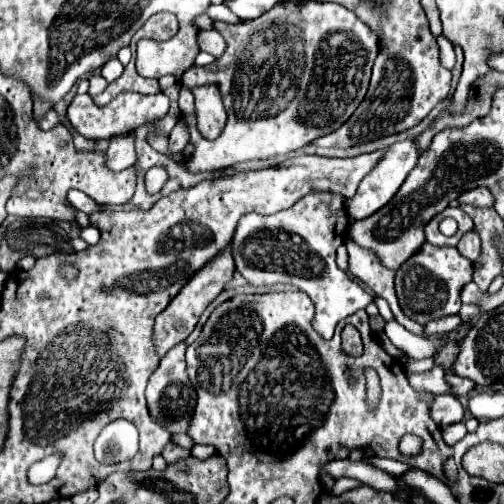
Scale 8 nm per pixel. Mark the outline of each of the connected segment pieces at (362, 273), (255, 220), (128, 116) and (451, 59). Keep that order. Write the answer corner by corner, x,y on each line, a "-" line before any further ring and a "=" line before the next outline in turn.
346,241
345,245
348,248
348,254
350,254
350,272
358,280
362,280
366,286
370,286
376,294
380,294
382,298
388,300
394,318
404,328
408,328
414,334
422,334
424,326
420,326
420,324
412,322
408,316
404,316
404,312
398,306
398,298
396,298
396,292
394,292
394,276
396,276
396,272
386,268
372,250
362,248
362,246
358,246
358,244
351,241
=
332,192
308,194
288,210
270,216
246,214
240,218
232,238
232,256
236,270
252,286
292,284
306,292
316,306
312,328
324,340
330,340
334,334
334,324
372,302
372,296
336,266
336,248
344,244
346,232
348,214
344,208
344,198
=
122,92
112,102
98,108
88,94
76,94
76,98
68,106
68,122
84,138
108,140
108,138
112,138
116,134
132,132
142,124
148,124
148,122
154,122
154,120
162,118
168,112
168,104
170,104
170,100
162,92
156,94
156,96
144,96
144,94
136,94
136,92
=
443,35
437,38
437,43
440,48
441,64
448,70
452,71
456,62
453,44

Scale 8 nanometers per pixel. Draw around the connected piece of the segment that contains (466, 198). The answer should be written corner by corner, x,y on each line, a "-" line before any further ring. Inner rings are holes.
476,188
464,192
460,198
460,204
472,204
472,206
492,206
492,194
488,194
486,188

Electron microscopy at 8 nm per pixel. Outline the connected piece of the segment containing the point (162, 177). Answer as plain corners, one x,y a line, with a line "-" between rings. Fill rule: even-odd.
150,168
148,170
148,174
146,174
146,190
150,194
160,192
164,182
166,182
166,170
164,168

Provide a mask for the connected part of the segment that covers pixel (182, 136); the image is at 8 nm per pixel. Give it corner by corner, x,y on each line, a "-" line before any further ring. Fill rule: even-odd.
180,118
176,122
176,126
172,128
172,132
170,132
170,142
168,142
170,152
182,152
184,146
188,144
188,138
190,138
188,136
188,126
186,126
184,118

